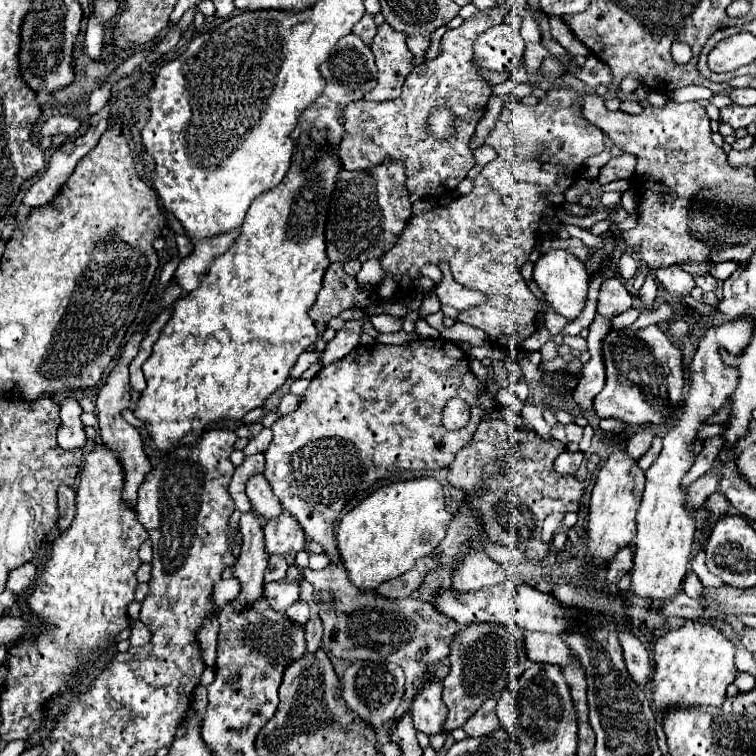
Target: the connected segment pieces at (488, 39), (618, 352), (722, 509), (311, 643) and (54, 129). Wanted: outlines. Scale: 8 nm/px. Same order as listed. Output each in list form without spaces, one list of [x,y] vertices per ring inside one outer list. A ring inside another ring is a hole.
[[[502,22],[482,32],[474,42],[474,56],[478,58],[478,64],[488,70],[514,72],[524,54],[520,28],[519,23],[512,25]]]
[[[646,326],[642,328],[642,338],[638,332],[626,330],[610,330],[602,340],[602,358],[606,366],[606,386],[594,398],[594,410],[602,418],[618,418],[630,424],[664,424],[668,418],[680,414],[682,404],[682,386],[684,386],[684,368],[682,368],[682,354],[672,344],[672,340],[660,330],[660,326]]]
[[[714,492],[706,502],[704,506],[714,514],[714,516],[720,516],[720,514],[726,514],[728,512],[728,500],[720,494],[720,492]]]
[[[318,612],[310,614],[310,620],[306,622],[306,640],[308,640],[308,652],[316,652],[322,642],[320,642],[320,634],[322,634],[322,624],[318,618]]]
[[[52,116],[52,118],[48,118],[48,120],[40,126],[40,138],[58,136],[58,134],[72,136],[78,128],[80,128],[80,122],[78,122],[74,116]]]

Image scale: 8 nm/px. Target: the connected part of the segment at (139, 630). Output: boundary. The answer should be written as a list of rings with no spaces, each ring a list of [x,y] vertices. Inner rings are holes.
[[[136,620],[136,622],[130,622],[130,644],[132,646],[144,646],[144,644],[148,644],[148,640],[150,640],[150,632],[148,632],[148,628],[140,622],[140,620]]]

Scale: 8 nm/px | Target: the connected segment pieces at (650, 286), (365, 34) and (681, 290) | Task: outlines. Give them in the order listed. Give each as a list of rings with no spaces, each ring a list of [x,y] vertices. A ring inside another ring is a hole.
[[[649,274],[646,277],[643,286],[641,287],[638,293],[638,296],[641,298],[644,307],[647,310],[653,309],[653,305],[657,297],[657,293],[658,293],[658,287],[655,282],[655,275]]]
[[[364,14],[362,18],[360,18],[360,22],[354,26],[354,30],[352,30],[356,36],[360,36],[366,44],[370,44],[372,42],[372,36],[376,34],[376,24],[374,24],[374,16],[372,14]]]
[[[668,266],[660,268],[656,272],[656,280],[662,284],[662,288],[668,292],[670,298],[674,300],[684,300],[690,296],[692,288],[696,288],[696,282],[690,274],[680,270],[678,266]]]

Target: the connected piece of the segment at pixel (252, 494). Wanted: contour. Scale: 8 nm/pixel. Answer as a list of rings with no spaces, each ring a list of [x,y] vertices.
[[[252,474],[250,480],[246,482],[246,494],[252,502],[254,512],[258,512],[264,518],[272,518],[278,516],[282,512],[280,502],[276,500],[268,480],[264,478],[264,474]]]

